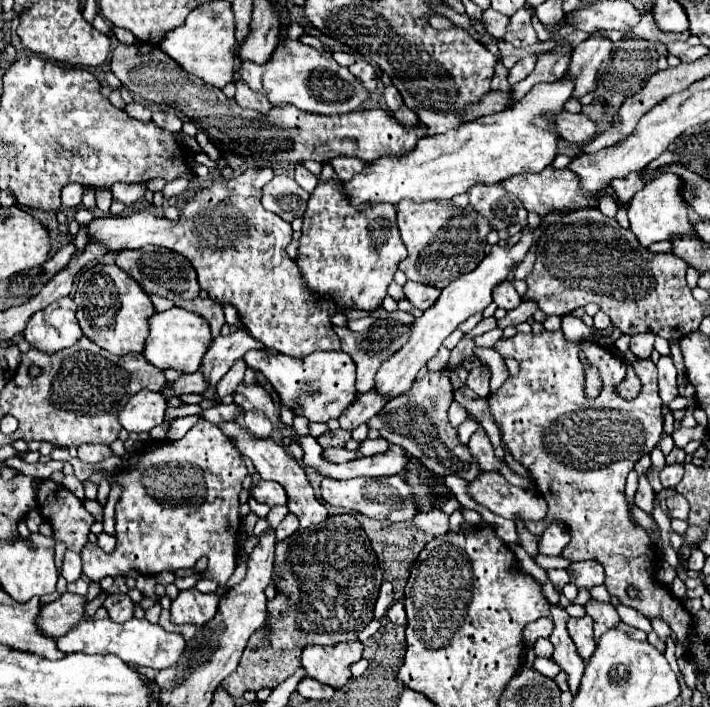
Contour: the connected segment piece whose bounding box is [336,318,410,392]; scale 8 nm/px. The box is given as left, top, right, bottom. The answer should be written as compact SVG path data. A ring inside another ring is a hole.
M388 318L388 322L376 322L366 332L352 332L346 328L336 328L336 332L338 332L338 338L342 342L342 350L348 352L356 364L356 390L370 392L374 388L374 374L376 374L378 366L386 358L390 358L394 352L398 352L398 348L402 348L402 344L406 344L408 334L410 334L410 326L400 324L394 318Z

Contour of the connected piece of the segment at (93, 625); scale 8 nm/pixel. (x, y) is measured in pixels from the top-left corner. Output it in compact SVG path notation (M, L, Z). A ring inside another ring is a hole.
M132 618L126 624L118 624L114 620L86 620L78 628L72 628L66 636L58 638L58 648L62 652L84 652L84 654L116 654L126 664L146 666L154 670L170 668L180 662L186 652L186 640L182 634L166 632L158 624L148 622L146 618Z

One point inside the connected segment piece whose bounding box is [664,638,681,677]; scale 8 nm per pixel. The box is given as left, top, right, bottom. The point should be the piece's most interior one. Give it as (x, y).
(670, 650)

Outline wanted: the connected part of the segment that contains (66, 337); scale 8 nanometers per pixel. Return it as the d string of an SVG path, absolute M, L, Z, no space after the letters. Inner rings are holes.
M62 298L36 312L24 330L24 338L30 342L30 346L46 354L68 348L82 336L84 334L78 326L72 298Z

